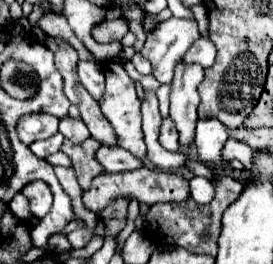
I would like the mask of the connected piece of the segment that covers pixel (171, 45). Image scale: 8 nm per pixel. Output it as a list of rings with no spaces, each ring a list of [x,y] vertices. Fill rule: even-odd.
[[[168,18],[154,32],[148,34],[142,56],[150,60],[152,74],[160,84],[172,82],[174,68],[182,62],[188,48],[200,38],[198,22]]]

